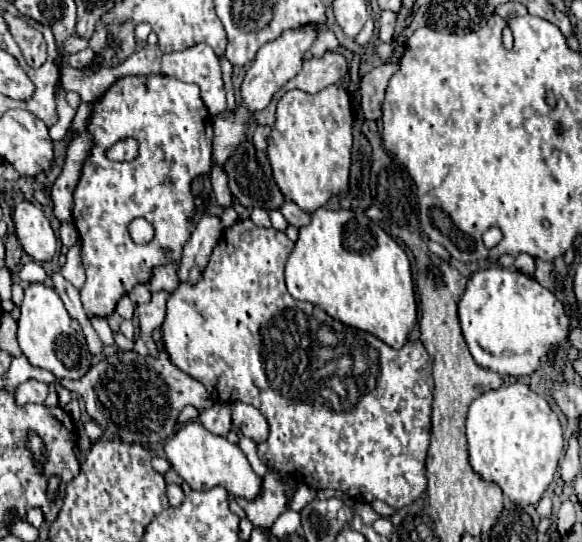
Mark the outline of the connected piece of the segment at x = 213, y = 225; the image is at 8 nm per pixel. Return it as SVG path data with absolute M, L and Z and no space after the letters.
M202 216L192 236L184 244L182 260L178 266L178 282L194 286L202 278L202 270L208 266L210 254L222 236L222 224L216 216Z

